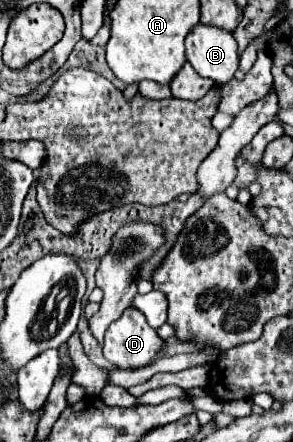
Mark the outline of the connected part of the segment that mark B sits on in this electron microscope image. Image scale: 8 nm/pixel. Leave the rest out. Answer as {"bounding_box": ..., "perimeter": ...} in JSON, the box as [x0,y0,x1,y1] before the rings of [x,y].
{"bounding_box":[185,25,239,83],"perimeter":[[[197,25],[193,33],[189,33],[185,41],[185,55],[187,61],[193,65],[193,69],[215,83],[227,83],[233,79],[237,67],[239,67],[239,55],[237,55],[237,43],[233,41],[231,33],[223,33],[221,29],[209,29],[209,25]]]}

